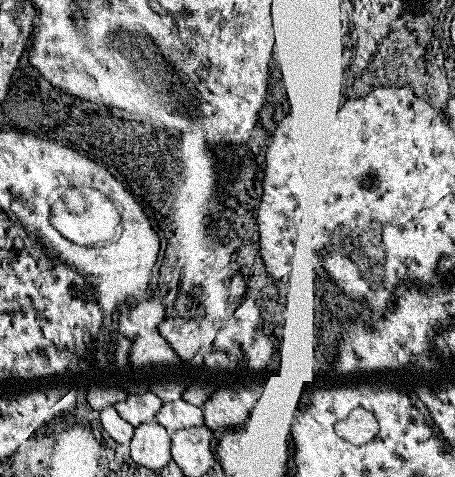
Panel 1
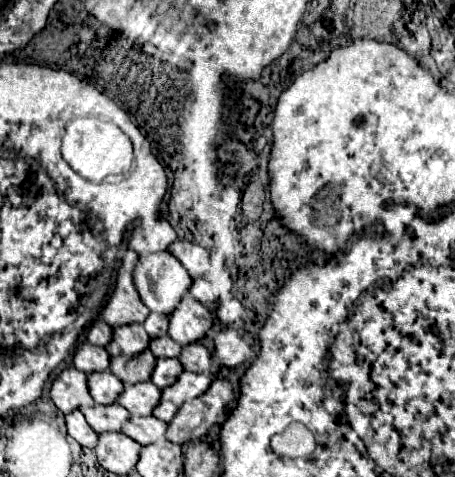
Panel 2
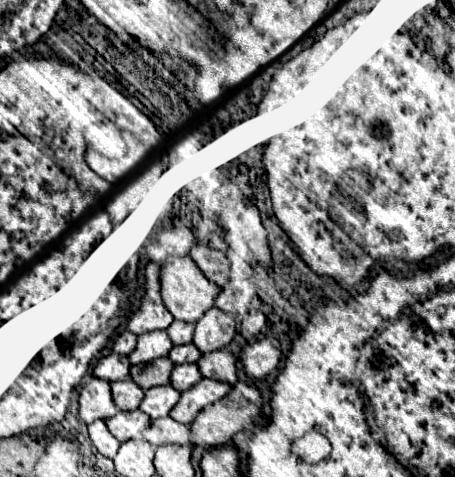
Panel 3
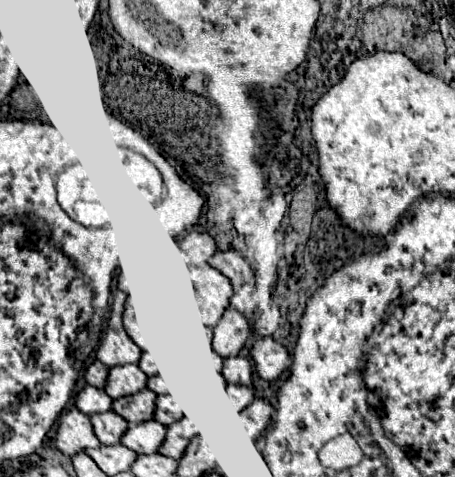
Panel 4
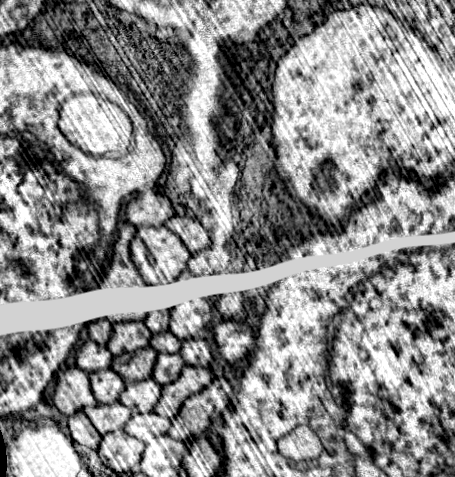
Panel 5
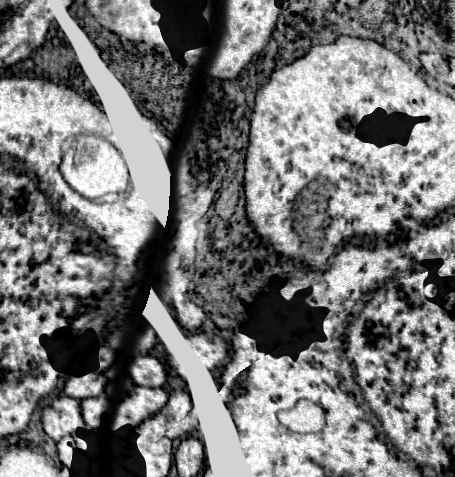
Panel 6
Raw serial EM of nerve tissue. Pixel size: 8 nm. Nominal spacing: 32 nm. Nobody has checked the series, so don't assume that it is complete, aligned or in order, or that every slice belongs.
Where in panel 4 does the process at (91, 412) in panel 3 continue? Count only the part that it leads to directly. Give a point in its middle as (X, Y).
(76, 433)

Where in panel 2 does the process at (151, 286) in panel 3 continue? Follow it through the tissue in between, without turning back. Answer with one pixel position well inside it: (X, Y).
(124, 307)

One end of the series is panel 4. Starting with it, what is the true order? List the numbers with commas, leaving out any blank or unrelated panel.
4, 5, 2, 6, 1, 3

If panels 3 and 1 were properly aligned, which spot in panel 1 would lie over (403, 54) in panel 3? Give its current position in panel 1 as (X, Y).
(404, 106)

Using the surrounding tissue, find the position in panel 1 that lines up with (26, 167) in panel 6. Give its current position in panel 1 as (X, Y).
(14, 221)

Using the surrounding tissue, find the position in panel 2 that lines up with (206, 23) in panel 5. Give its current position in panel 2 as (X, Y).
(208, 51)

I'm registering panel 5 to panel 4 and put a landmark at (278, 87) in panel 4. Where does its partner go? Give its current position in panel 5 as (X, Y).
(250, 40)

